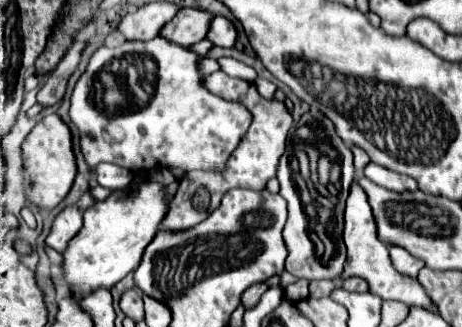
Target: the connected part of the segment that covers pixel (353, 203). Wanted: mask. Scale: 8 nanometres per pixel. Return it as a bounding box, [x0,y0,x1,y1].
[343,183,435,311]

